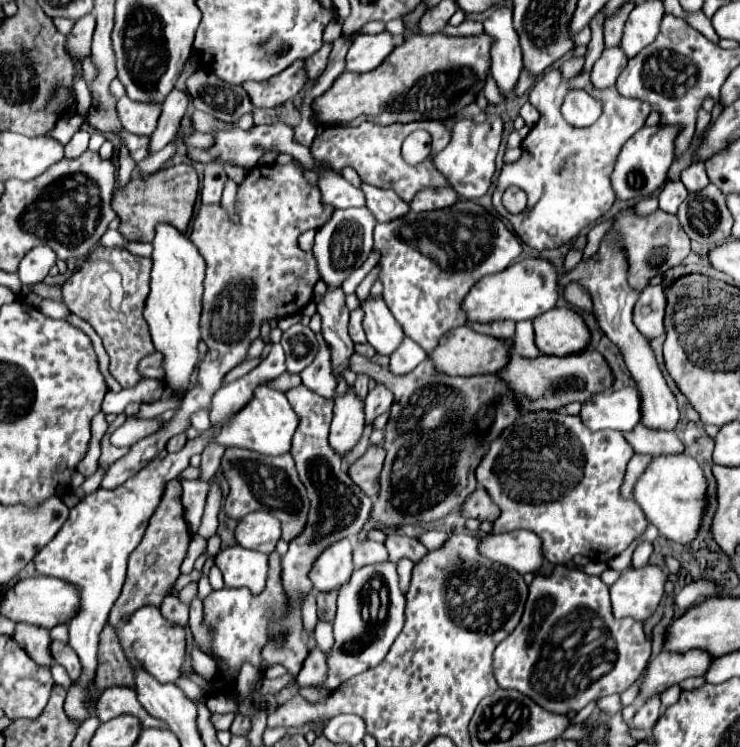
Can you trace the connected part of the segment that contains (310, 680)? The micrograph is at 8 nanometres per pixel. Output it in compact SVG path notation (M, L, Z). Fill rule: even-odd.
M314 647L310 651L310 655L306 657L302 671L298 673L298 685L300 687L316 687L324 683L324 677L328 677L328 663L326 663L326 655Z

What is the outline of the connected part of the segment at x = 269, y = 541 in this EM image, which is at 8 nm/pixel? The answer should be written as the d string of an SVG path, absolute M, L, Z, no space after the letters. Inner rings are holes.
M264 511L248 513L240 519L236 527L236 541L244 549L260 551L260 553L272 553L276 549L276 543L280 539L280 521Z

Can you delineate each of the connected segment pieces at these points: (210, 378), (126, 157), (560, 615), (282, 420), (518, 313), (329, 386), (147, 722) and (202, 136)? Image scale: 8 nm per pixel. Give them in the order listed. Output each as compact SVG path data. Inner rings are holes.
M292 159L286 165L256 165L248 171L242 185L238 185L234 209L240 217L238 223L228 219L228 211L220 203L200 205L192 221L190 239L200 249L206 261L206 279L202 295L200 335L208 345L208 353L200 363L198 385L192 387L176 415L162 423L162 427L140 439L130 451L110 465L102 487L116 489L148 461L158 457L168 439L184 433L190 427L190 415L208 409L212 395L222 387L222 377L246 359L250 343L260 335L264 321L278 321L288 315L300 313L312 301L312 289L320 279L316 257L312 251L302 251L298 237L304 231L320 229L332 217L334 207L324 205L320 189L304 177L302 165Z
M120 143L120 151L118 151L118 159L120 159L120 169L118 169L118 183L120 185L126 185L130 181L130 177L134 175L134 169L136 169L136 163L134 159L130 157L128 149Z
M556 565L550 575L534 575L518 627L496 647L494 673L502 689L516 689L552 713L570 713L584 709L590 701L600 697L626 691L642 675L650 651L652 643L642 629L642 621L612 617L608 585L604 585L600 577L590 577L578 569Z
M264 385L264 387L256 389L254 399L236 417L232 417L228 423L222 425L220 433L214 435L214 439L226 447L242 447L242 449L250 449L250 451L256 451L262 455L278 457L278 455L284 455L290 451L290 443L296 433L298 421L300 419L294 413L294 409L290 407L286 395Z
M524 259L508 269L482 277L464 297L464 313L468 321L476 323L492 323L492 321L524 321L534 319L556 305L558 289L556 289L556 267L546 259Z
M316 335L318 343L320 343L320 351L316 355L316 359L312 361L312 365L308 365L302 373L302 385L306 389L312 389L314 393L318 393L324 399L334 399L336 395L336 377L332 373L332 363L330 363L330 349L326 347L326 341L322 339L322 335Z
M110 687L110 689L102 691L98 697L98 703L96 703L96 713L98 713L100 721L110 721L120 715L134 715L140 719L142 727L166 729L160 721L154 721L148 715L148 711L144 711L140 701L136 699L136 691L128 689L128 687Z
M194 133L186 139L188 147L202 147L208 149L208 145L212 145L212 135L210 133Z

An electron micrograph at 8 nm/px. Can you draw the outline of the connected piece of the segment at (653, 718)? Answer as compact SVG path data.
M654 695L650 697L634 715L634 719L630 721L630 727L636 727L636 729L644 729L644 731L650 731L654 727L654 723L658 721L662 713L662 705L660 705L660 697Z

